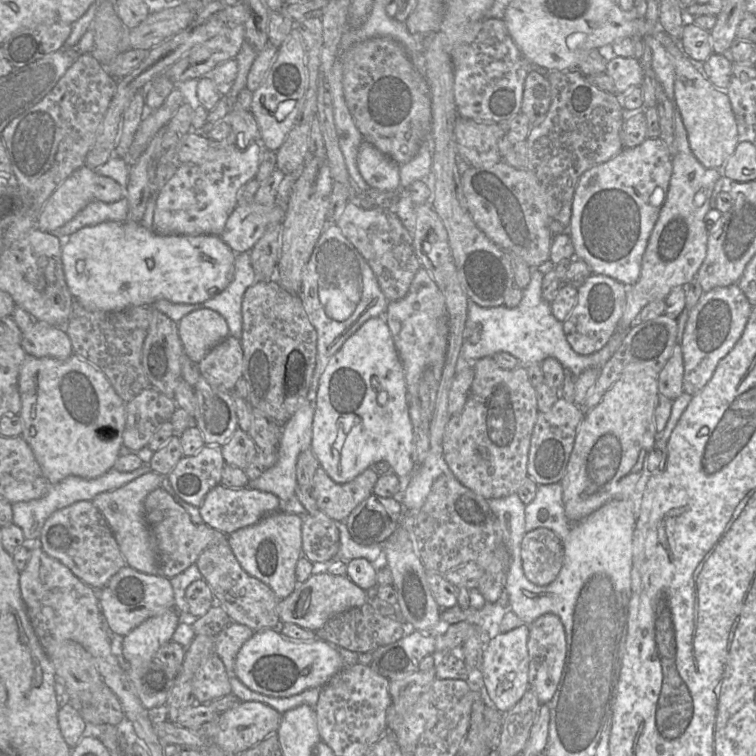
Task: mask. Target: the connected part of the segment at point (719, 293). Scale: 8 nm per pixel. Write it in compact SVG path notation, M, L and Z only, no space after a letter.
M738 284L703 292L697 304L689 311L682 337L683 392L693 396L708 383L720 360L741 337L752 308Z

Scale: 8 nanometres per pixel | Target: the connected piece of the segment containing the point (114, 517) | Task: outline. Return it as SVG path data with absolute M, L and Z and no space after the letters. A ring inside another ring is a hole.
M150 471L116 490L102 492L92 500L111 528L126 564L150 575L161 574L161 569L155 537L144 516L144 501L150 492L161 486L162 477Z

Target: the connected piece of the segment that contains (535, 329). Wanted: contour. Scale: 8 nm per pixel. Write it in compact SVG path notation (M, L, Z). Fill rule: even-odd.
M531 268L531 280L522 290L522 299L514 308L505 305L485 308L468 300L467 317L463 330L463 342L456 363L456 372L461 366L472 365L476 360L492 356L497 352L507 352L517 358L521 366L529 366L548 358L557 359L568 373L579 376L589 368L601 369L621 345L627 330L617 329L607 344L590 355L576 353L568 343L563 330L563 322L552 313L550 303L542 297L541 286L544 274Z

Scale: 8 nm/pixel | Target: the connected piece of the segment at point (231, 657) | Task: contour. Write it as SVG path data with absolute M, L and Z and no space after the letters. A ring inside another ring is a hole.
M231 622L215 637L215 653L222 660L229 677L233 675L239 650L254 633L246 625Z

